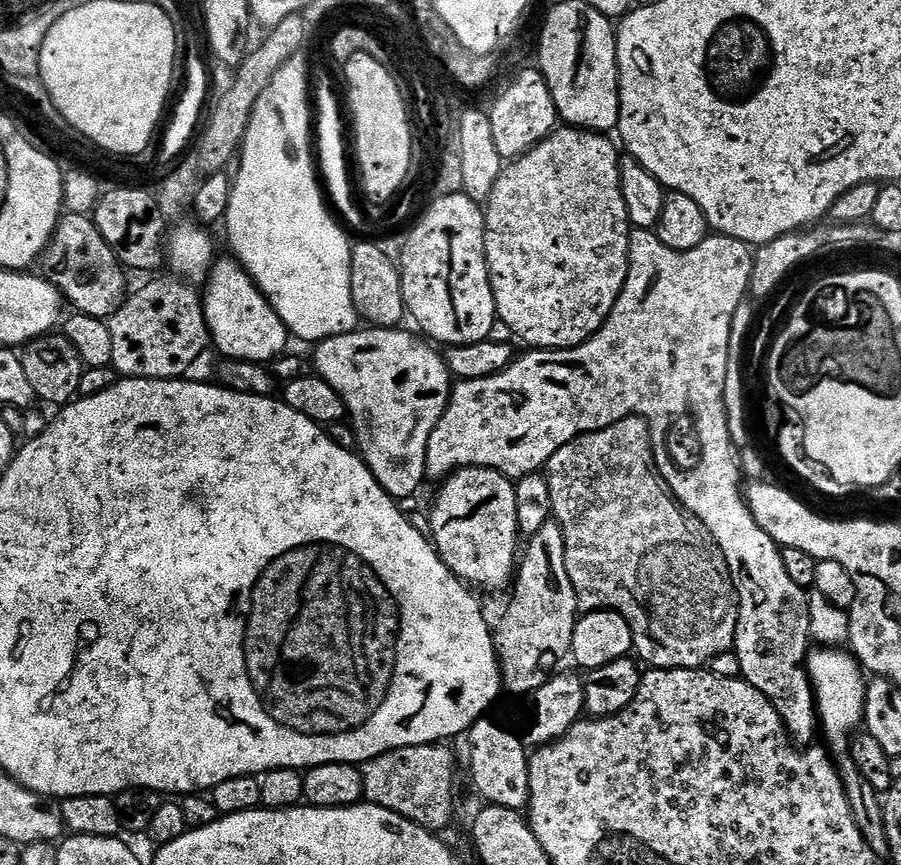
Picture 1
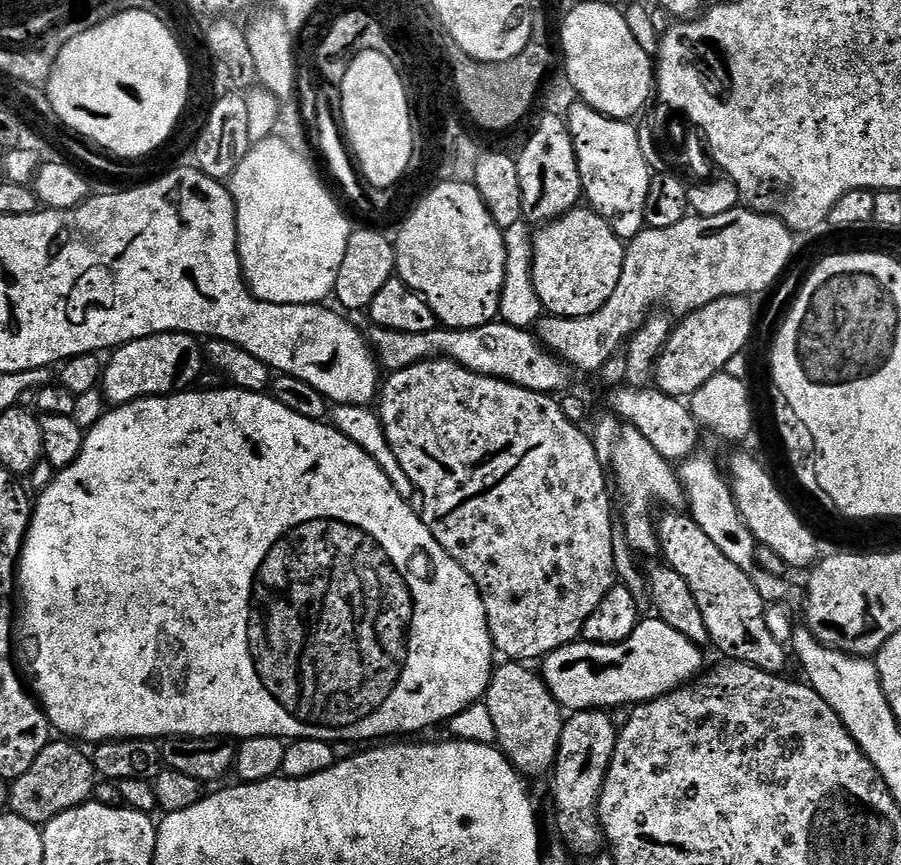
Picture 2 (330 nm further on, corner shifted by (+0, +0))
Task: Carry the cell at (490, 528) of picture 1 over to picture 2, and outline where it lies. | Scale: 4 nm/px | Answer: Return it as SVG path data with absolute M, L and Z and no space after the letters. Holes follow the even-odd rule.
M438 359L418 362L414 366L406 366L406 370L391 373L383 381L378 393L378 415L380 424L386 434L386 442L390 442L390 450L394 450L394 458L398 458L398 466L406 470L406 478L410 478L413 489L418 493L418 500L424 503L422 519L424 525L434 534L438 546L470 574L474 586L478 586L480 597L486 610L488 629L492 635L492 646L512 662L543 661L554 650L567 644L575 644L581 639L586 618L598 610L598 602L610 594L610 590L618 583L614 562L614 538L612 537L612 500L608 497L610 480L606 475L606 465L598 460L592 437L581 425L570 422L560 409L560 400L547 392L526 390L517 384L499 380L493 376L474 374L461 364L452 360Z

